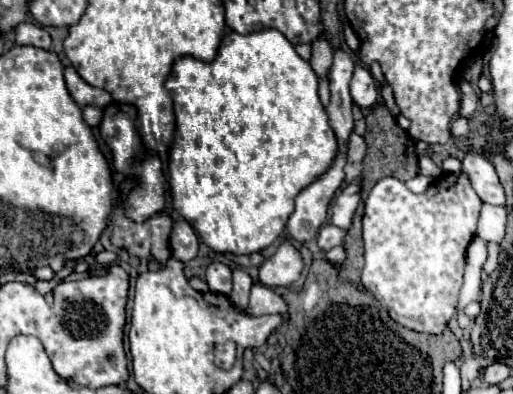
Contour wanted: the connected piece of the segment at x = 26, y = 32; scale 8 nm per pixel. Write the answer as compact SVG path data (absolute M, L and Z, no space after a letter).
M20 23L16 27L16 45L32 45L40 49L50 49L50 35L46 29L34 23Z

